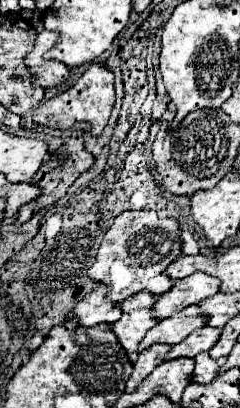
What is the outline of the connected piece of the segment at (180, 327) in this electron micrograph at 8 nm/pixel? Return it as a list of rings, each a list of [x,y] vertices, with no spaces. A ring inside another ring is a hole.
[[[190,305],[188,309],[182,309],[178,313],[174,313],[168,319],[158,321],[140,341],[138,349],[144,351],[146,347],[154,345],[154,343],[168,343],[168,345],[176,345],[178,341],[186,339],[194,329],[204,327],[206,325],[206,317],[200,313],[198,305]]]

